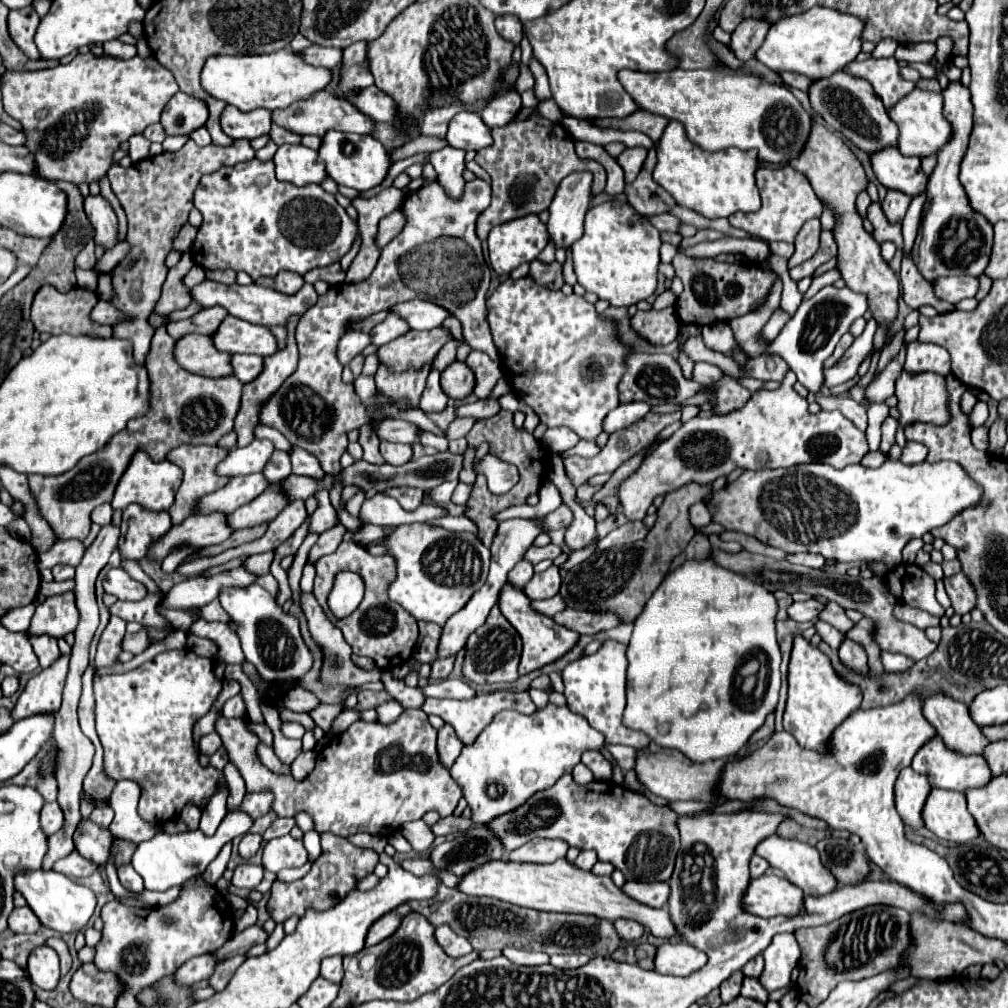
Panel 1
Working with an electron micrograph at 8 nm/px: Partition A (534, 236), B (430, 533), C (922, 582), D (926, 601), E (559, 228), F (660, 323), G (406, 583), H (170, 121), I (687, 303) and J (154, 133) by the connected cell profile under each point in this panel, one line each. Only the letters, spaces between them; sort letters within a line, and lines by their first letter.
A
B G
C D
E
F
H
I
J

